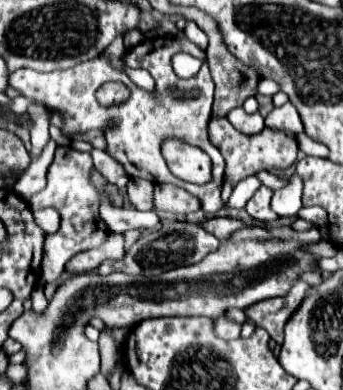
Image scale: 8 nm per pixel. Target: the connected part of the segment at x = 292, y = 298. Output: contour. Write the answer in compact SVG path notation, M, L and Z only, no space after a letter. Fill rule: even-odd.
M295 281L293 289L285 297L273 297L265 301L257 301L245 309L247 321L255 323L257 327L265 329L275 343L283 343L283 327L291 313L299 307L307 293L309 285L305 281Z

